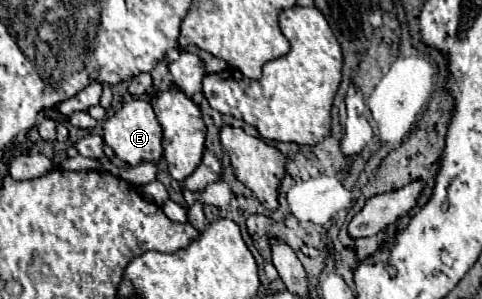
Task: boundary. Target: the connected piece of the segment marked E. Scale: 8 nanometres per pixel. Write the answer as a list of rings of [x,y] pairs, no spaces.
[[[131,100],[123,104],[123,108],[115,112],[113,118],[105,120],[103,138],[105,138],[105,144],[111,146],[113,152],[131,166],[137,166],[141,162],[157,164],[163,156],[163,146],[161,146],[163,130],[161,130],[161,124],[157,122],[153,106],[145,100]]]

